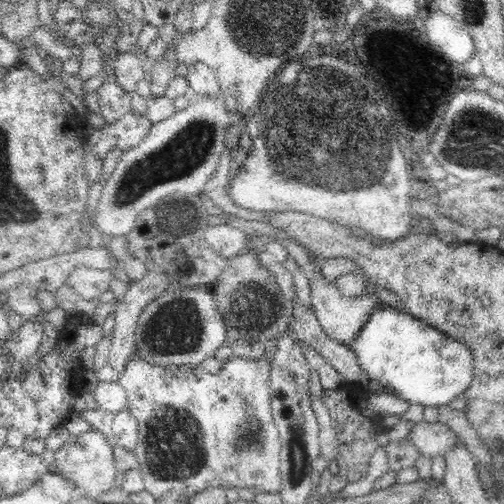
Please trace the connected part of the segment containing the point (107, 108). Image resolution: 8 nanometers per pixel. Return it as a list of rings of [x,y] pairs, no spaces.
[[[111,81],[102,83],[97,88],[98,114],[106,120],[106,125],[118,122],[128,111],[130,111],[130,93],[118,83]]]

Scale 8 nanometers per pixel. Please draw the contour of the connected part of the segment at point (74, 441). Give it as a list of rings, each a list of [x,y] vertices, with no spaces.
[[[84,427],[81,436],[69,436],[66,444],[60,446],[55,453],[53,470],[66,477],[80,490],[84,490],[90,498],[98,498],[102,492],[119,484],[120,475],[114,463],[114,448],[110,442],[94,427]]]

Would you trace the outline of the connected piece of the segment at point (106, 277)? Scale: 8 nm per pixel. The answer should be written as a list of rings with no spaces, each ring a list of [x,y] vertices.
[[[80,265],[65,278],[64,283],[69,284],[86,300],[92,300],[98,298],[104,290],[110,289],[112,278],[110,271],[100,271]]]

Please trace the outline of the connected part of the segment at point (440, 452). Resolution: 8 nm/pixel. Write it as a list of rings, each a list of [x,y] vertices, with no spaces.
[[[421,420],[406,437],[418,448],[420,455],[430,459],[446,455],[458,442],[461,442],[448,424],[429,423]]]

